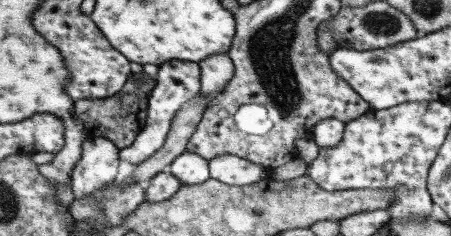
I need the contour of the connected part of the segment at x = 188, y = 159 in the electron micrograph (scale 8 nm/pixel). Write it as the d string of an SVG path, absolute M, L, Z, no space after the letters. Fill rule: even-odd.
M189 151L175 158L167 170L181 181L182 186L201 184L210 177L208 160Z

